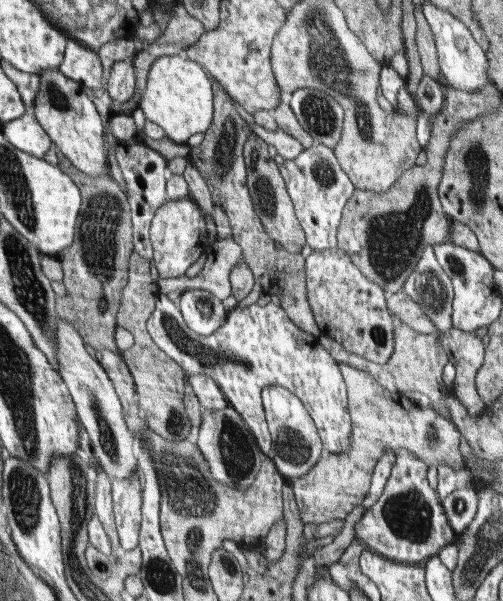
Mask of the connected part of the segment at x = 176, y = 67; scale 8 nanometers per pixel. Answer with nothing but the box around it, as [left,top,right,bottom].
[136,55,212,144]

